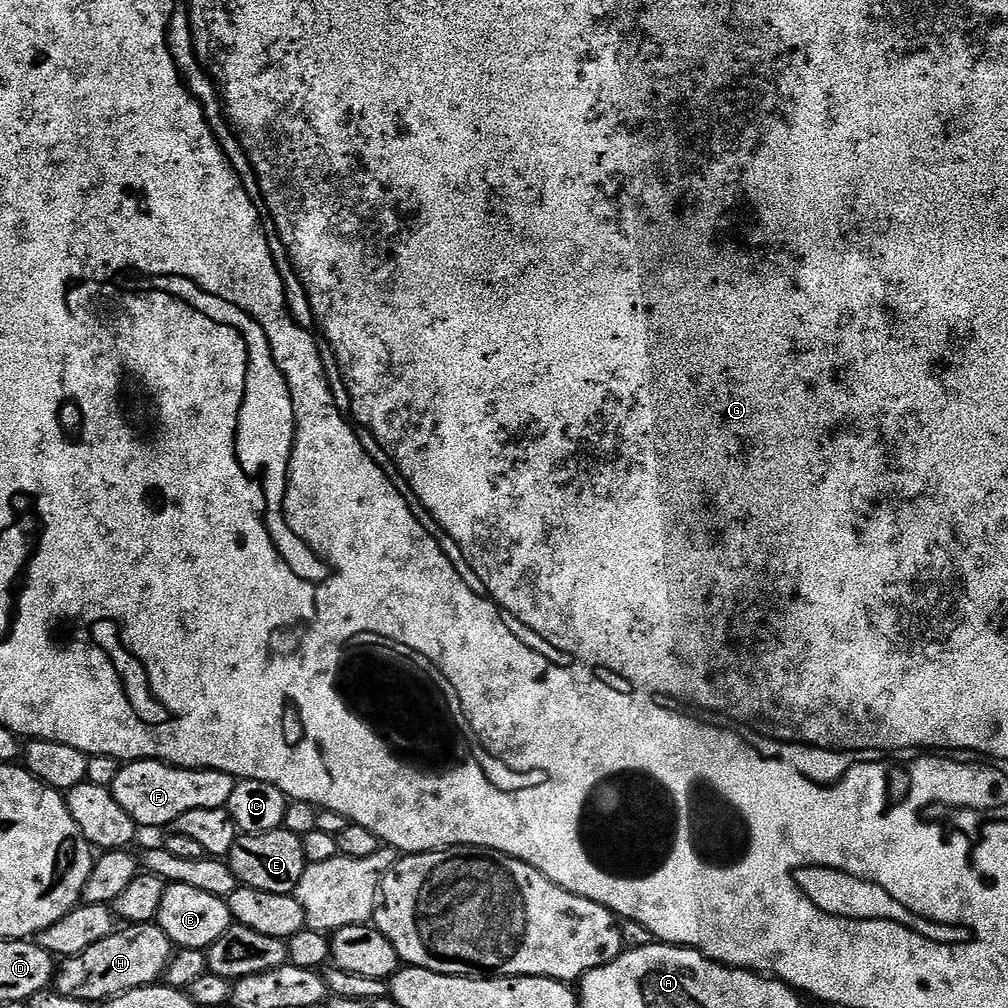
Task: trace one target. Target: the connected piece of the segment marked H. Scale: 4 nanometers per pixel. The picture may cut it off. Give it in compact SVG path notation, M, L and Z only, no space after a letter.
M153 922L150 924L130 924L111 932L102 942L94 942L82 950L82 954L61 959L54 977L54 990L66 998L82 998L89 1002L103 1002L111 1000L113 996L129 992L135 988L144 988L147 984L155 984L163 977L168 965L172 962L174 945L172 939L162 930L160 925Z

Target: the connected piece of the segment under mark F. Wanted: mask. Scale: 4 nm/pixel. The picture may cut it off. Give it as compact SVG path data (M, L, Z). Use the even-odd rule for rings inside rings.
M134 760L121 766L118 778L114 778L111 789L118 806L122 806L122 810L126 810L126 814L130 814L130 818L134 818L134 822L141 829L167 829L178 818L182 818L186 810L214 810L225 807L230 794L234 794L236 782L237 777L209 768L177 768L165 764L163 760Z

